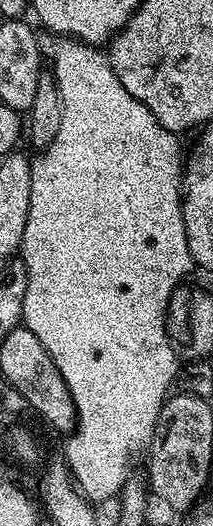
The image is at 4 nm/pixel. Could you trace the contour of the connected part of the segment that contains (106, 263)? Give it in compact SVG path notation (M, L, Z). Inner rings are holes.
M50 34L44 40L44 52L54 63L52 75L58 85L59 102L62 106L60 128L56 131L55 140L46 149L33 157L30 174L32 176L32 194L28 206L28 222L24 226L24 238L20 249L20 259L26 268L26 289L24 290L24 306L22 307L22 324L40 338L44 350L56 362L56 370L64 378L68 390L72 394L76 423L72 431L65 437L64 455L70 474L74 477L78 491L91 502L106 500L109 496L117 497L127 480L131 479L130 467L134 464L137 452L145 453L149 449L157 419L160 418L162 406L171 395L178 378L180 359L170 336L166 333L166 311L170 308L170 299L174 291L182 284L182 279L195 267L192 254L188 250L188 234L184 230L184 214L182 213L182 173L184 171L184 148L178 145L179 137L168 131L124 86L120 86L120 78L116 78L116 70L112 70L110 57L101 47L85 44L68 36Z

